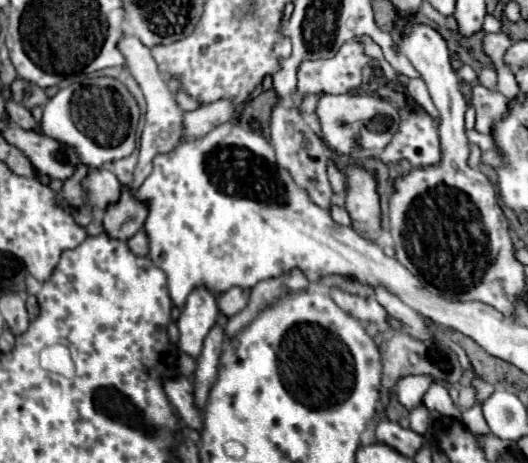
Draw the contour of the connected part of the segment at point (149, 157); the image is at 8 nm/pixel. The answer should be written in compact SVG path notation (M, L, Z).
M124 36L120 42L120 52L124 54L128 70L134 76L134 80L140 84L144 98L146 98L146 104L148 104L146 126L144 126L142 136L140 136L140 160L138 160L138 166L134 172L134 182L130 184L132 190L138 190L138 186L146 180L146 176L152 170L154 156L176 150L176 146L180 144L180 140L182 140L182 114L184 112L176 104L174 94L168 88L168 82L164 80L164 74L158 70L158 64L154 62L154 56L150 54L150 48L146 48L140 40L136 40L132 36Z

